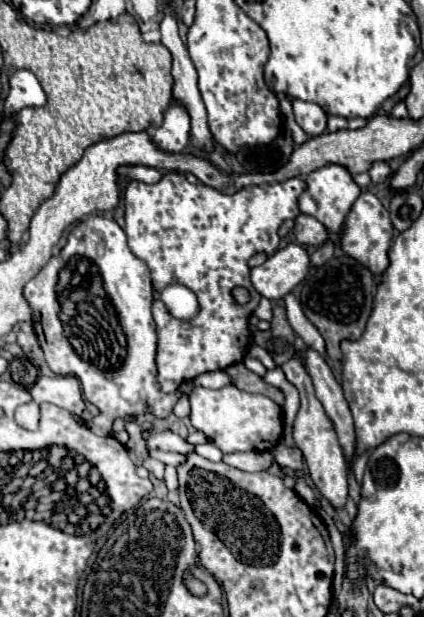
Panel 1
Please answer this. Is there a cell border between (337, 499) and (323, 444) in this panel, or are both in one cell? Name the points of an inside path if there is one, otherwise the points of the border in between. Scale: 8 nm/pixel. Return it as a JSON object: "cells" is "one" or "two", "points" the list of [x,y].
{"cells":"one","points":[[333,495]]}

